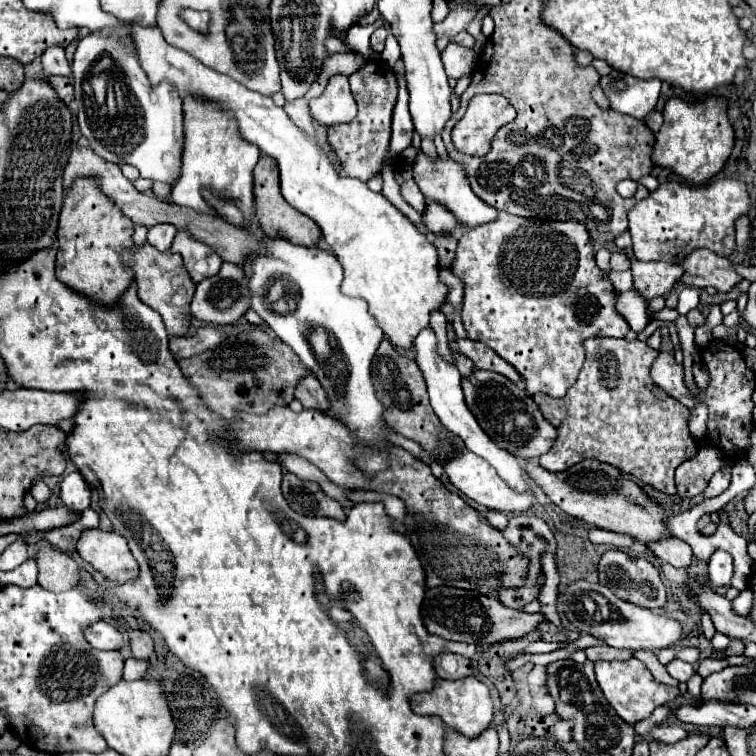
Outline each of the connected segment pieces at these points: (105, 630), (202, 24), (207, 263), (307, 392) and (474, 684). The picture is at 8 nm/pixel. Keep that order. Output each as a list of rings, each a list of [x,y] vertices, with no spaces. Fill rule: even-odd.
[[[95,622],[85,630],[87,642],[97,650],[123,650],[127,640],[113,622]]]
[[[185,8],[185,10],[181,10],[181,18],[183,18],[183,20],[187,22],[187,26],[193,28],[195,32],[207,34],[207,30],[209,30],[209,20],[211,20],[211,14],[209,14],[209,12],[199,12],[199,10]]]
[[[181,228],[177,232],[171,250],[179,252],[183,256],[183,266],[187,268],[187,272],[195,284],[201,282],[203,278],[215,276],[223,264],[221,256],[207,244],[199,242],[187,228]]]
[[[313,374],[299,378],[295,388],[295,398],[301,400],[303,408],[315,408],[327,412],[327,394],[323,392],[319,380]]]
[[[473,676],[455,680],[455,682],[439,678],[431,692],[411,696],[411,708],[413,712],[423,714],[423,716],[439,716],[451,730],[467,738],[477,738],[493,722],[493,700],[491,700],[489,688]]]

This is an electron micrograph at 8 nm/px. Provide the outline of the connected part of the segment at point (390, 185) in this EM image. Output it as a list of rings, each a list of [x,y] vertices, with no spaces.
[[[383,168],[381,176],[383,176],[383,190],[381,190],[381,194],[383,194],[393,206],[397,206],[399,212],[403,212],[403,214],[405,214],[405,216],[407,216],[417,228],[421,228],[421,232],[425,232],[425,236],[429,236],[429,230],[427,230],[427,226],[423,224],[421,214],[415,212],[415,210],[403,200],[403,196],[401,196],[401,188],[399,188],[399,184],[395,182],[393,170],[391,170],[391,168]]]

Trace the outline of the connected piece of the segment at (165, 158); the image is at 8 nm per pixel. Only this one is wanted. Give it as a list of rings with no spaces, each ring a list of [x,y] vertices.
[[[91,32],[81,38],[71,70],[75,78],[75,100],[79,104],[77,120],[89,146],[107,162],[133,164],[143,178],[175,184],[179,178],[179,152],[183,146],[183,110],[179,96],[175,96],[175,88],[171,88],[171,84],[151,88],[147,74],[139,68],[135,48],[123,32]]]

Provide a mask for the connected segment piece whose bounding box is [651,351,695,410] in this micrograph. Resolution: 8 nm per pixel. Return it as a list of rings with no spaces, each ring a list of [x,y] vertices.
[[[659,352],[659,358],[651,366],[651,380],[689,410],[695,407],[695,398],[685,386],[683,366],[676,363],[672,353]]]

